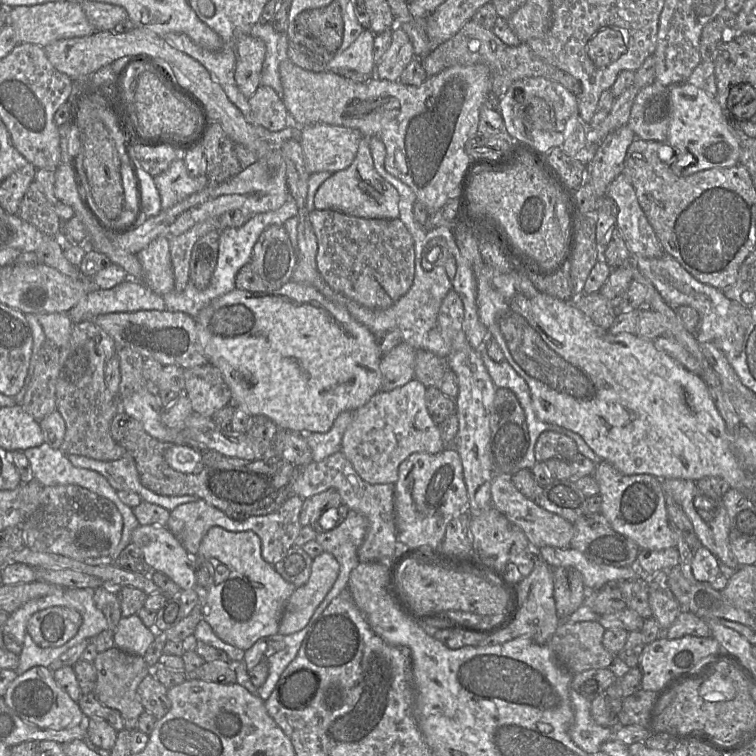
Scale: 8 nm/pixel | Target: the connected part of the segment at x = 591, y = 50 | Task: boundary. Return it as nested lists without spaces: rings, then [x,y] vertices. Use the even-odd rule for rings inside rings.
[[[611,26],[602,29],[587,43],[587,55],[597,68],[605,68],[617,61],[626,51],[627,31]]]

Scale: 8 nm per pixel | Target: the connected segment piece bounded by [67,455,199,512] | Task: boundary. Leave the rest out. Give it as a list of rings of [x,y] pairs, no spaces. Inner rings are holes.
[[[68,455],[67,458],[77,468],[100,473],[115,491],[134,492],[143,501],[159,505],[170,512],[179,505],[199,500],[196,496],[161,496],[148,490],[141,484],[136,464],[129,455],[124,455],[122,458],[113,461],[99,461],[79,455]]]

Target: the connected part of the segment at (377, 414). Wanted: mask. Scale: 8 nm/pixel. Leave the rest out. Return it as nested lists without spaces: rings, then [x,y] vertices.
[[[412,379],[391,391],[379,391],[353,413],[353,419],[342,437],[341,452],[350,461],[359,476],[370,484],[393,484],[398,479],[399,465],[411,454],[437,454],[444,449],[439,426],[432,420],[426,405],[426,387]]]

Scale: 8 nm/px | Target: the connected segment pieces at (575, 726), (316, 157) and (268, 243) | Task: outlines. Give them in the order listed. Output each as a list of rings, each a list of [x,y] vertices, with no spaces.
[[[570,690],[574,720],[569,729],[573,742],[588,754],[600,751],[601,745],[610,740],[614,729],[598,725],[591,715],[591,702]]]
[[[337,125],[301,126],[299,141],[307,172],[311,175],[346,169],[353,162],[363,137],[356,129]]]
[[[272,225],[262,232],[253,247],[251,264],[267,284],[268,290],[277,290],[291,281],[296,266],[296,254],[284,225]]]

